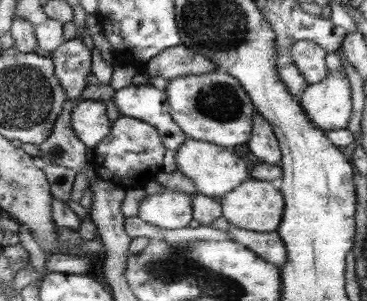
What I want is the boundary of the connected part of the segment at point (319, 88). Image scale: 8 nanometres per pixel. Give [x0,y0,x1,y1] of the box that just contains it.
[298,71,351,132]

